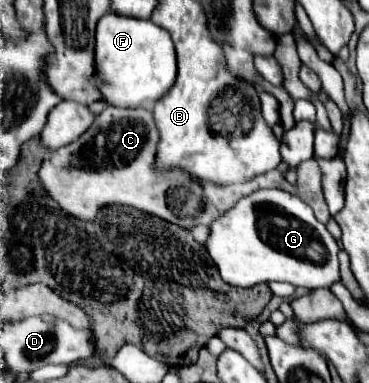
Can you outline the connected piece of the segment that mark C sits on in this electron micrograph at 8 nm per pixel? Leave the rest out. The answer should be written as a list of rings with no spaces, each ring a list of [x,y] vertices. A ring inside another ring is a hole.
[[[148,106],[126,110],[126,112],[122,112],[120,108],[104,108],[100,114],[96,114],[94,124],[78,140],[74,140],[64,148],[54,150],[42,160],[38,178],[42,188],[48,192],[48,196],[64,212],[86,222],[92,222],[98,210],[110,204],[122,204],[122,206],[128,204],[136,210],[154,214],[182,228],[194,224],[208,226],[210,220],[226,212],[226,208],[230,208],[234,200],[260,188],[280,188],[290,194],[296,194],[314,210],[314,216],[322,224],[326,224],[332,218],[324,200],[322,170],[314,158],[298,166],[296,186],[288,184],[278,170],[260,174],[258,178],[244,184],[216,186],[210,182],[194,180],[192,176],[186,176],[186,172],[182,170],[168,170],[156,174],[152,168],[156,142],[158,142],[158,132],[154,128],[152,110]]]

